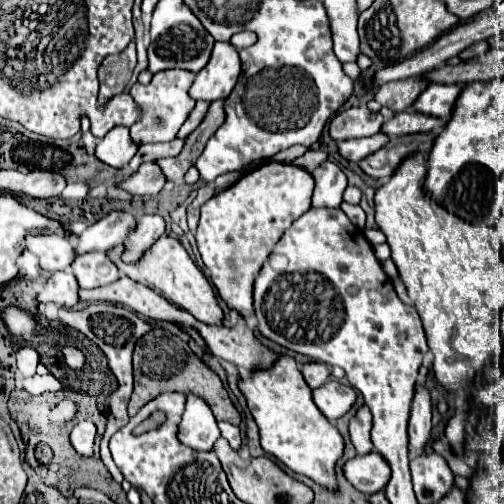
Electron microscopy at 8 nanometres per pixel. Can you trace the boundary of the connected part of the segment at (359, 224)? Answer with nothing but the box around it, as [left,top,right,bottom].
[340,202,366,228]

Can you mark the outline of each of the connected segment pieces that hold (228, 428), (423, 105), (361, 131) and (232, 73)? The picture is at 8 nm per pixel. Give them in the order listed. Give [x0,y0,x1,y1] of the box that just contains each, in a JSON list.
[[218,422,242,450],[414,84,462,120],[330,106,384,140],[190,42,238,102]]

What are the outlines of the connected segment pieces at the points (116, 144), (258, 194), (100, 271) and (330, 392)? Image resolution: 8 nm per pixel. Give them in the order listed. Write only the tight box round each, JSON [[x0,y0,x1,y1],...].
[[96,126,136,168],[196,162,314,318],[72,254,118,288],[312,378,356,424]]

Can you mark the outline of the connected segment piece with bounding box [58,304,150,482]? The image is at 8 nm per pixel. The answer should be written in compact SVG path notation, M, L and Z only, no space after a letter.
M90 304L86 306L84 310L72 310L72 308L60 308L58 312L58 318L68 324L70 328L82 332L86 338L90 338L108 358L108 366L112 370L112 374L116 376L118 380L118 388L112 392L110 396L110 412L108 412L108 424L106 424L106 432L102 436L102 442L100 442L100 456L106 464L106 468L110 470L112 478L116 482L122 482L122 472L116 468L112 456L110 456L110 450L108 450L108 440L110 436L120 430L122 424L128 422L128 414L126 414L126 406L128 406L128 400L130 400L130 394L132 394L132 350L134 350L134 344L136 340L146 334L146 330L150 330L150 326L138 318L130 308L126 306L116 306L116 304Z

